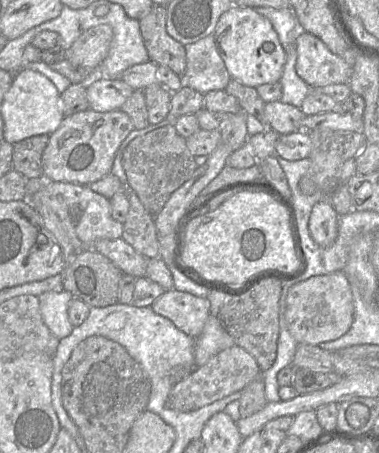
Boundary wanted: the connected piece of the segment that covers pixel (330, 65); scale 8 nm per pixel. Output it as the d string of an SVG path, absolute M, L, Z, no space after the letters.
M303 31L297 36L295 47L297 51L296 72L310 88L349 83L352 74L352 66L341 56L331 52L320 38Z

